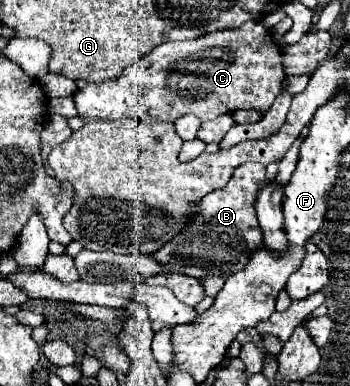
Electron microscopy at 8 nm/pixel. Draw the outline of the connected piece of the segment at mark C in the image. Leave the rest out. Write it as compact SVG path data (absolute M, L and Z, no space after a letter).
M246 22L236 30L222 30L204 34L196 40L184 42L164 42L136 64L128 66L120 78L108 80L102 84L86 84L80 92L72 94L74 106L82 118L96 120L120 120L120 118L146 118L154 116L164 122L174 122L180 116L194 114L202 122L214 120L226 112L238 108L254 108L266 112L274 98L282 92L282 82L286 74L282 68L282 52L272 42L272 36L260 22Z

